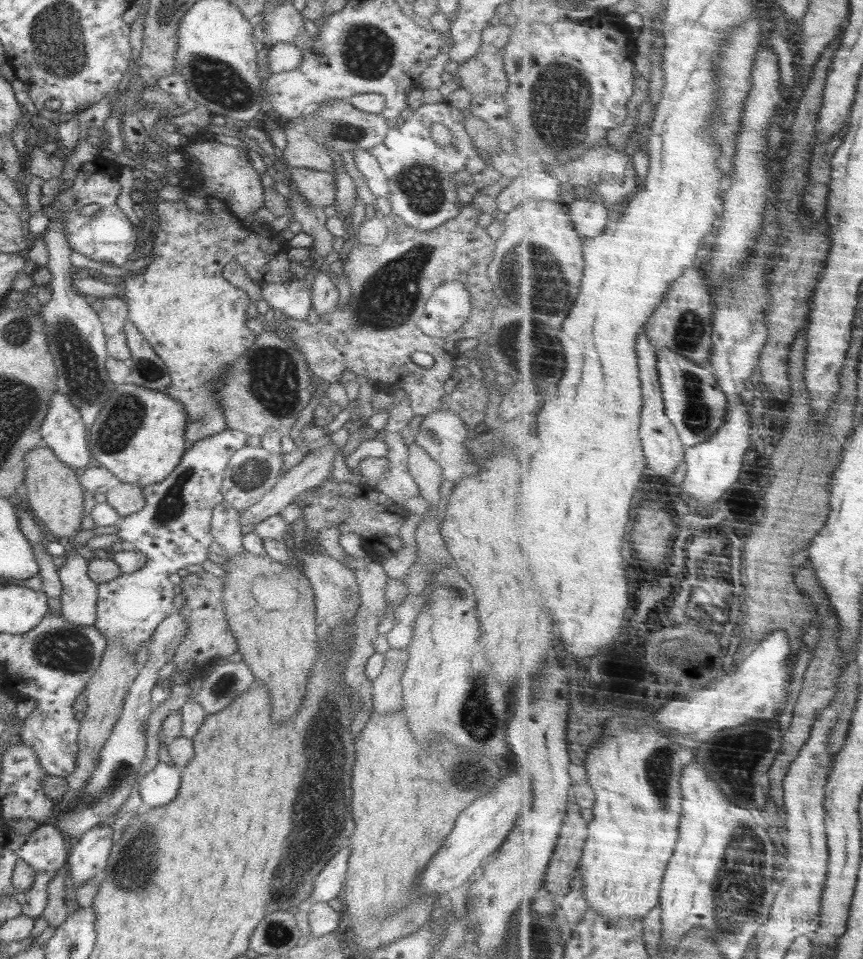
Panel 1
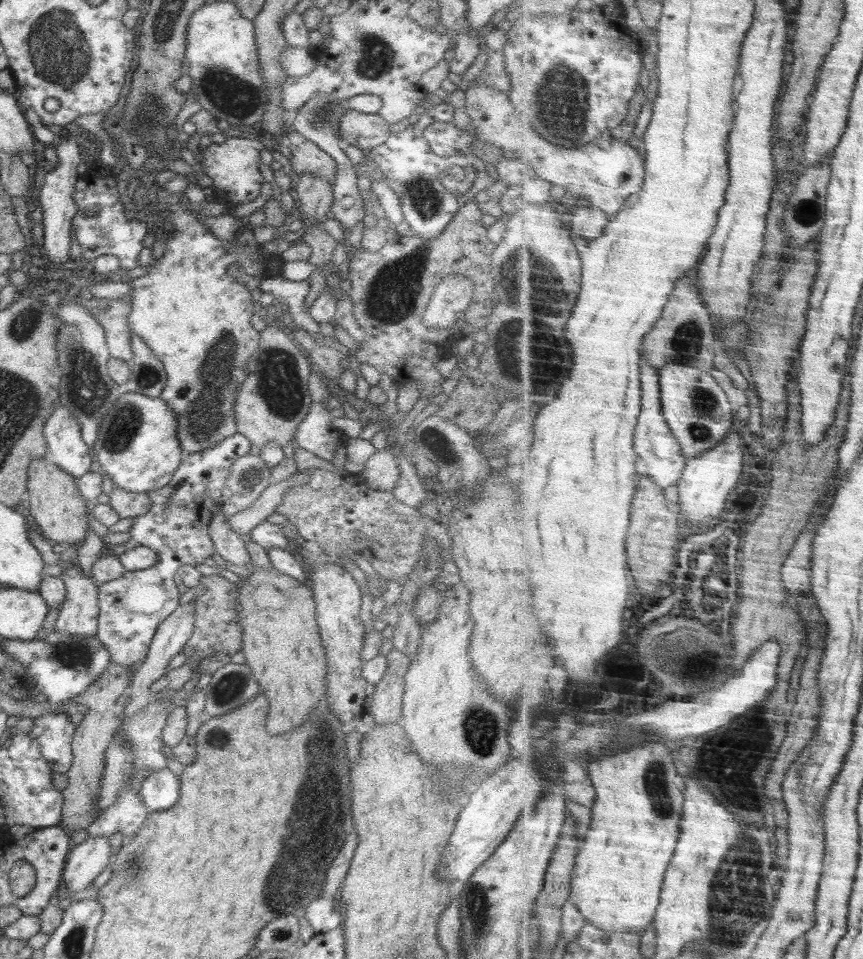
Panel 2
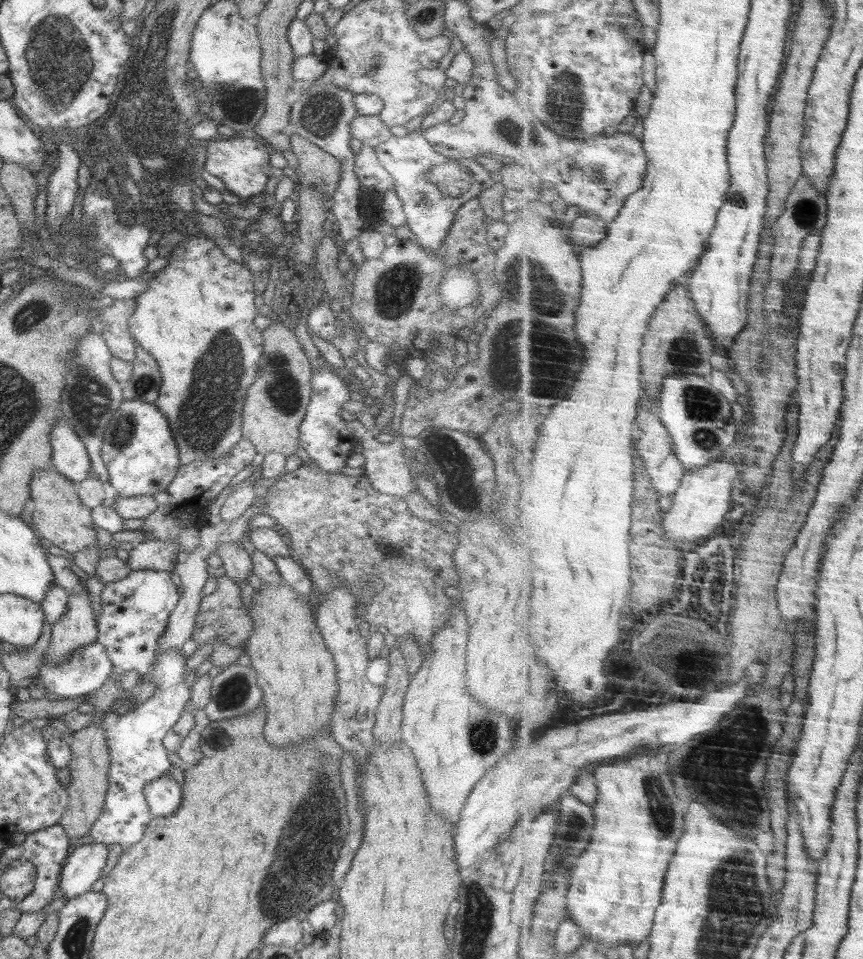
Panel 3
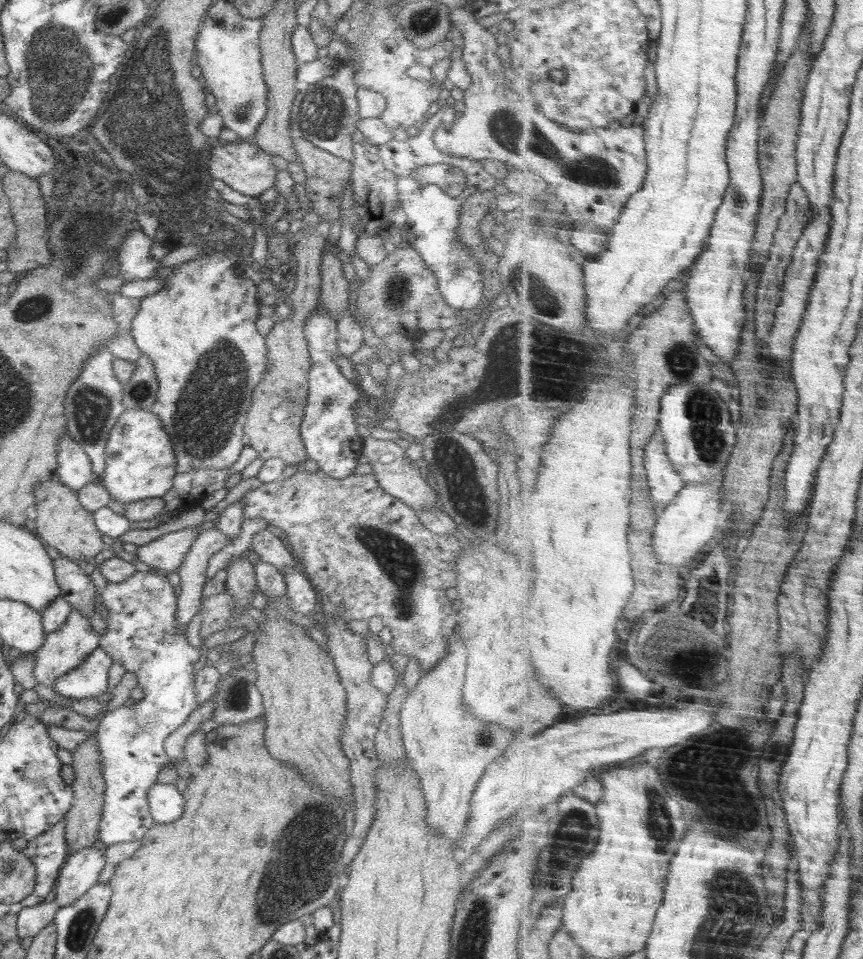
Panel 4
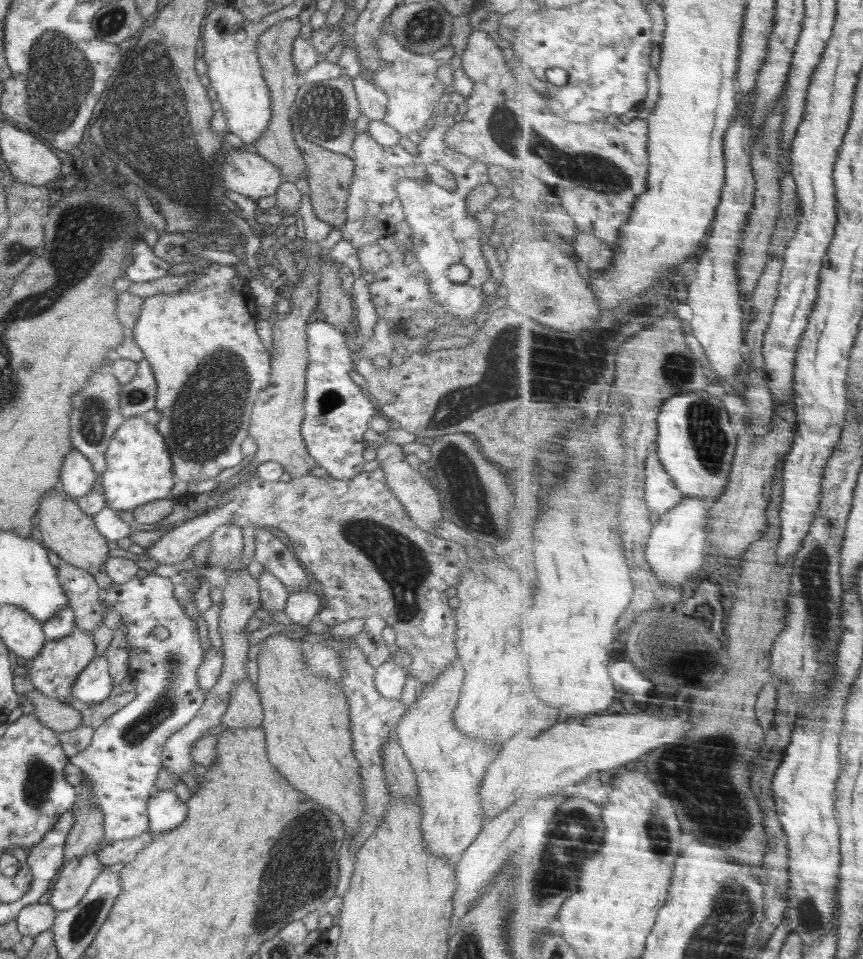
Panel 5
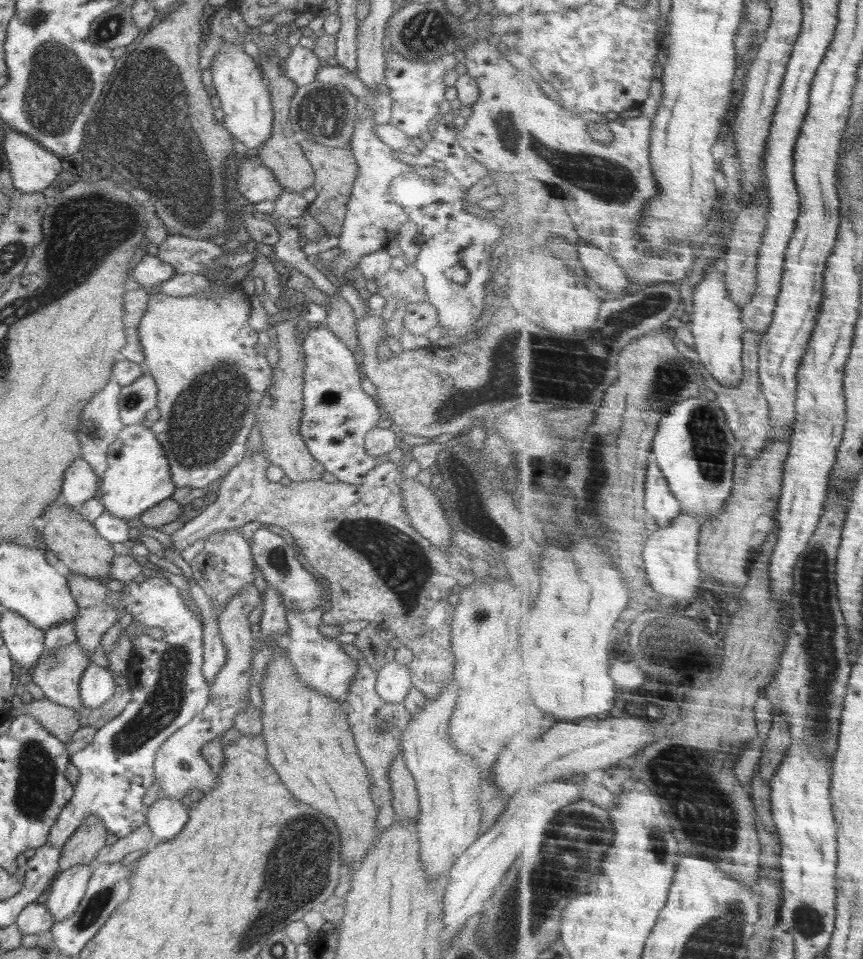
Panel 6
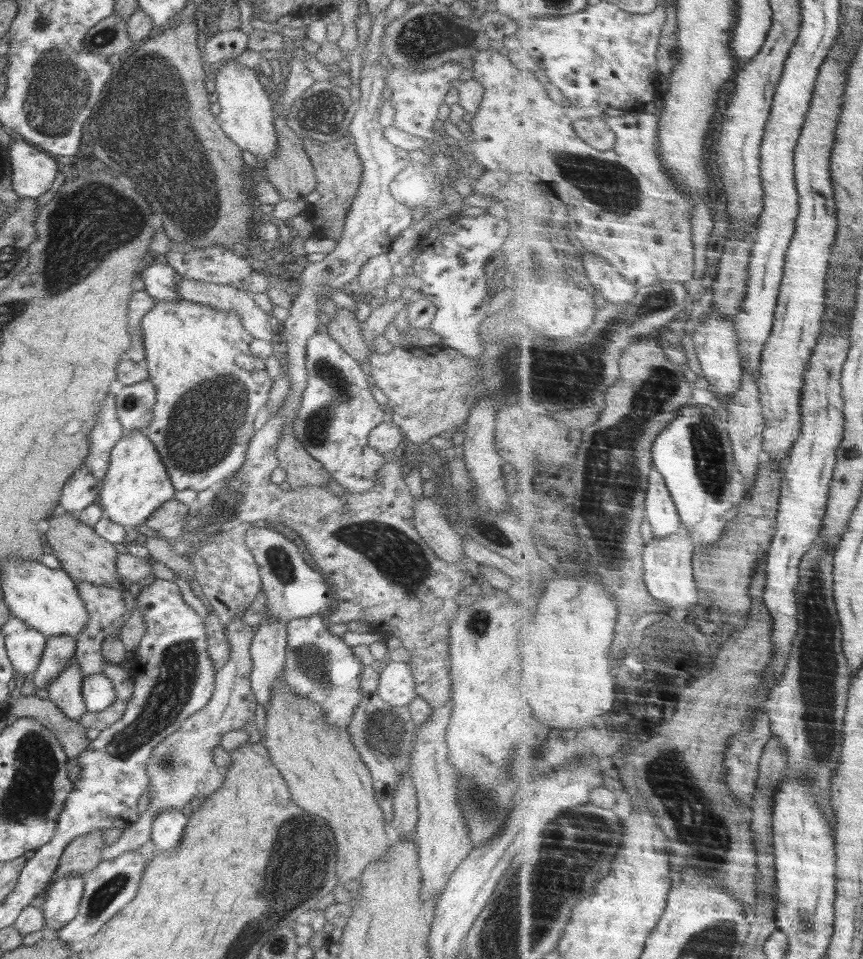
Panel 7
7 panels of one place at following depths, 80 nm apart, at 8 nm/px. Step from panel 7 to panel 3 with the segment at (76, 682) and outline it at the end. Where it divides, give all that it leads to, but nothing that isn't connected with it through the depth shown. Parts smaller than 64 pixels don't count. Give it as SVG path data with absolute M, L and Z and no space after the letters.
M89 591L72 593L65 613L52 626L50 646L42 662L50 666L62 664L78 648L97 641L98 628Z

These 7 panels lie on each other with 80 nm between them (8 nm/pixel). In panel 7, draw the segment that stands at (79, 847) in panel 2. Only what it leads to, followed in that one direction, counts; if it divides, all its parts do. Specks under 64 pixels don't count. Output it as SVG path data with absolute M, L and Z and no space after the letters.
M78 875L54 878L46 889L48 899L41 906L46 929L57 931L78 915L84 892L84 881Z

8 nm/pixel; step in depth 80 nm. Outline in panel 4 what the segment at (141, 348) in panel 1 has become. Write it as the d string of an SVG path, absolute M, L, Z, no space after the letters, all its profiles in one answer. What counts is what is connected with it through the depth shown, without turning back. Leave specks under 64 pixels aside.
M141 354L134 365L130 380L123 385L123 405L126 409L150 410L159 389L154 363L145 354Z

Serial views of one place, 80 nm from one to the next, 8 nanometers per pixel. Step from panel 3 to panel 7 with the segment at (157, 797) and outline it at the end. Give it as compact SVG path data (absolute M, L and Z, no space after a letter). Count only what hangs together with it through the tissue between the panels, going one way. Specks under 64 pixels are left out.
M166 809L155 814L151 828L151 840L156 851L171 851L182 840L187 818L180 809Z

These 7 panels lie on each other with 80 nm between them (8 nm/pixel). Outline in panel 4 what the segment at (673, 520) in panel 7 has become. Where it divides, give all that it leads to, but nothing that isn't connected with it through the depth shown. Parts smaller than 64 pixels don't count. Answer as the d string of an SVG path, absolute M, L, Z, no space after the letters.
M659 426L656 434L650 439L653 441L648 447L650 450L645 450L645 456L650 486L654 488L654 502L668 506L676 498L676 494L682 492L686 482L682 480L676 465L673 465L664 439L665 434Z

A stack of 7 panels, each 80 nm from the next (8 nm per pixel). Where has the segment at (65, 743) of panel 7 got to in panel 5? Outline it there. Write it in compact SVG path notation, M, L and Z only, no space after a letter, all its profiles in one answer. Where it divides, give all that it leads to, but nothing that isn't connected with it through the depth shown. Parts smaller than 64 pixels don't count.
M34 692L34 714L39 721L50 727L56 734L74 730L82 725L81 714L78 710L54 698L46 698L38 692Z

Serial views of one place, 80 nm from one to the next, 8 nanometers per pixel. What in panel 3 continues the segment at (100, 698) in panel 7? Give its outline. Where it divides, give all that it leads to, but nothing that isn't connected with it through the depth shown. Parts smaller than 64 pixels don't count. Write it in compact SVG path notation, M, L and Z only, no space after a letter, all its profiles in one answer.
M96 641L88 646L78 648L74 654L70 654L62 664L50 666L42 662L38 679L44 684L48 693L57 694L64 699L82 697L83 695L94 694L110 678L114 667L106 656L104 648Z

